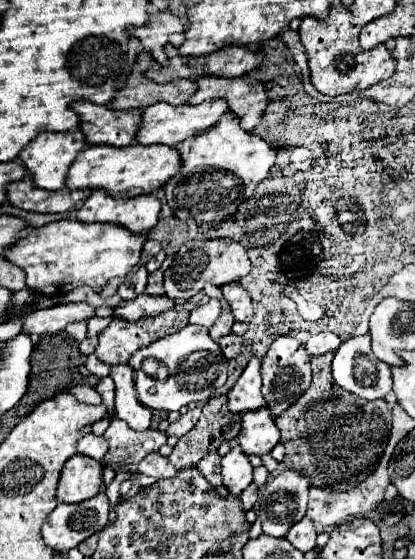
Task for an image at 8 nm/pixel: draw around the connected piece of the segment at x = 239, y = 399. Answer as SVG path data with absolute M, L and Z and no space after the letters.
M253 357L247 363L241 377L237 379L237 383L233 385L233 389L229 391L227 399L229 399L229 409L233 413L255 411L255 409L265 407L265 401L263 401L263 395L261 395L259 367L261 367L261 359Z

